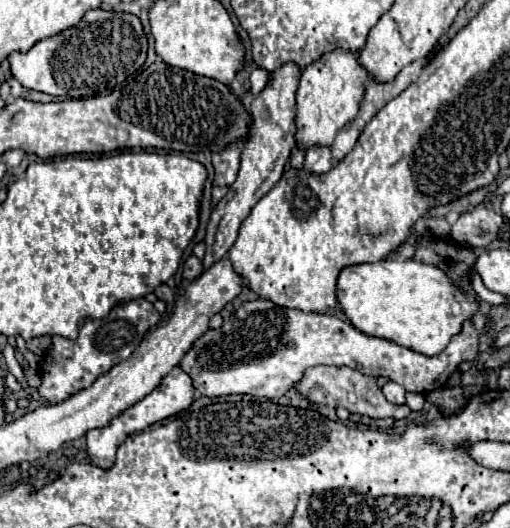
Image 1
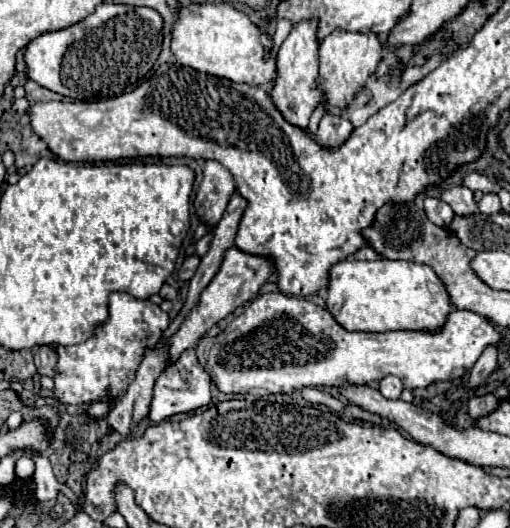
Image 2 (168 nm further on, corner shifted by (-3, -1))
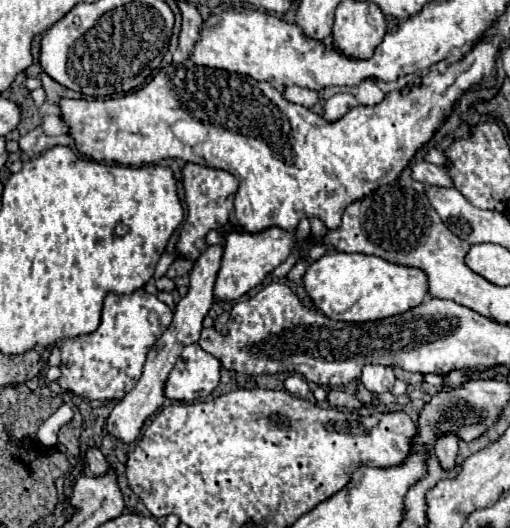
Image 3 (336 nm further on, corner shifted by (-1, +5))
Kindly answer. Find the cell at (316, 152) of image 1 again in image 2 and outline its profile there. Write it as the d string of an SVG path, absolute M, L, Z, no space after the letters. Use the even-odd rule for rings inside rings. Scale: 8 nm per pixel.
M324 114L316 132L316 142L322 148L340 148L352 134L352 124L342 114Z

